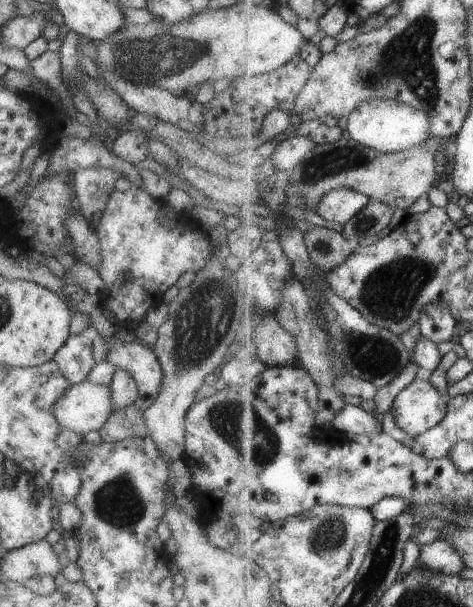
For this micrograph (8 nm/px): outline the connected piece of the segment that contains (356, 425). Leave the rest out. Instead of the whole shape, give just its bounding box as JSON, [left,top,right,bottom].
[333,404,386,437]

